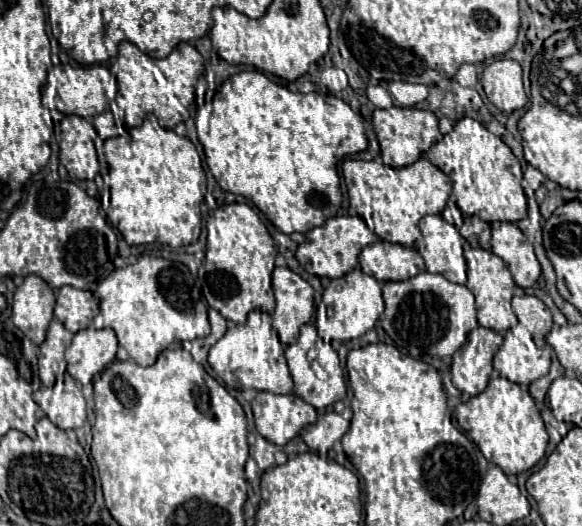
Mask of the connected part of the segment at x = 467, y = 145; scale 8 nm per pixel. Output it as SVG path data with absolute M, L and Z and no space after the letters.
M461 118L443 140L427 150L427 158L451 178L453 198L463 214L479 216L485 222L519 222L527 216L527 198L529 194L535 197L535 190L524 191L524 186L532 188L523 180L519 160L513 156L511 148L481 122Z

